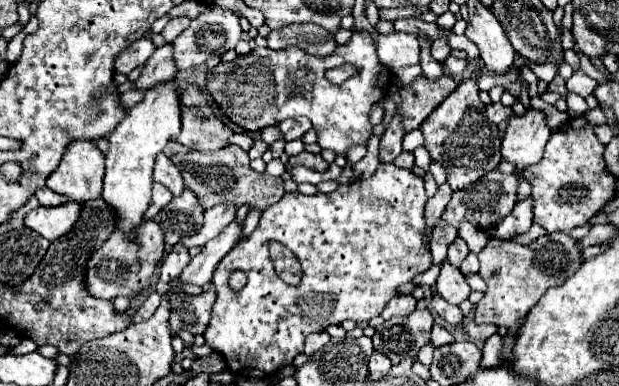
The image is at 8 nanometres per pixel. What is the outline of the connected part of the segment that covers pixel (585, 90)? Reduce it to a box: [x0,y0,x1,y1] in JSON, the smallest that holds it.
[566,70,596,98]

